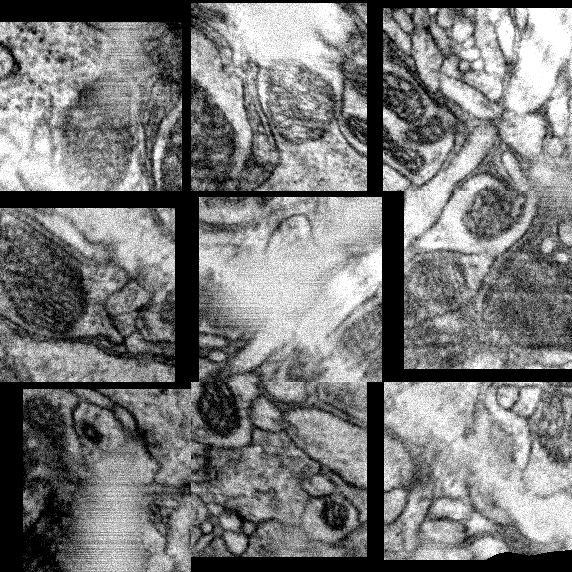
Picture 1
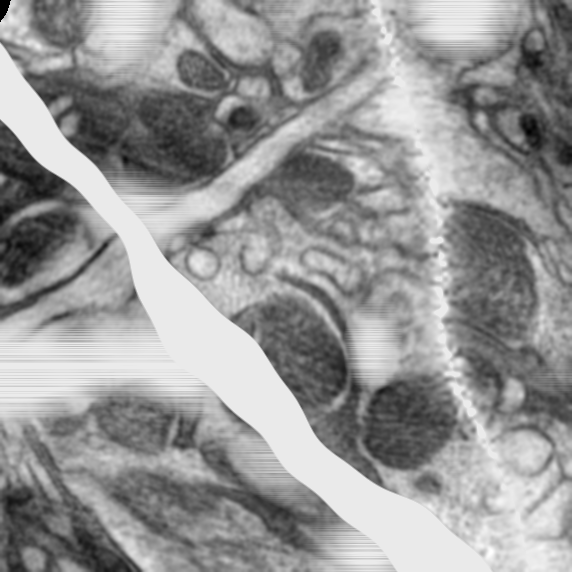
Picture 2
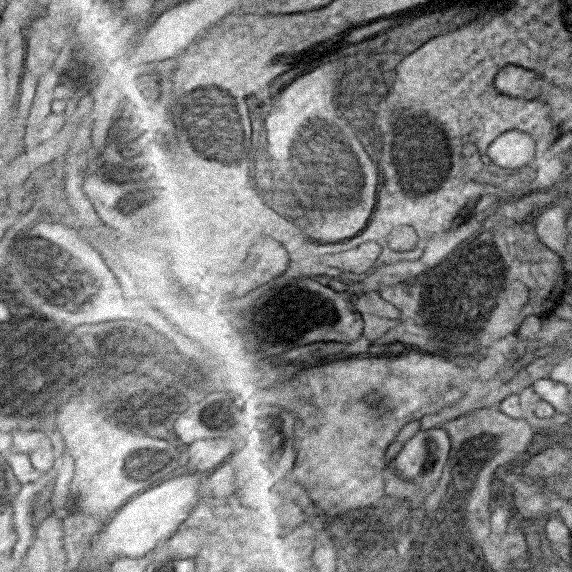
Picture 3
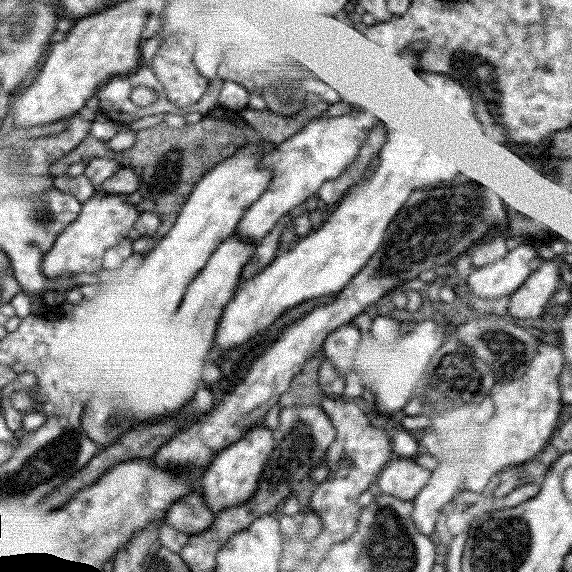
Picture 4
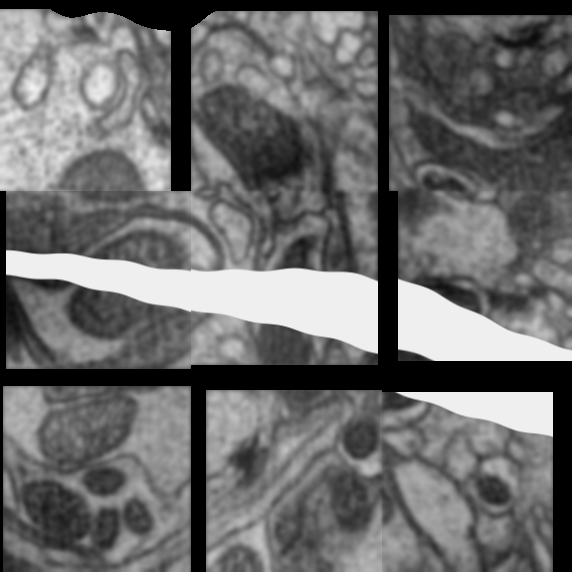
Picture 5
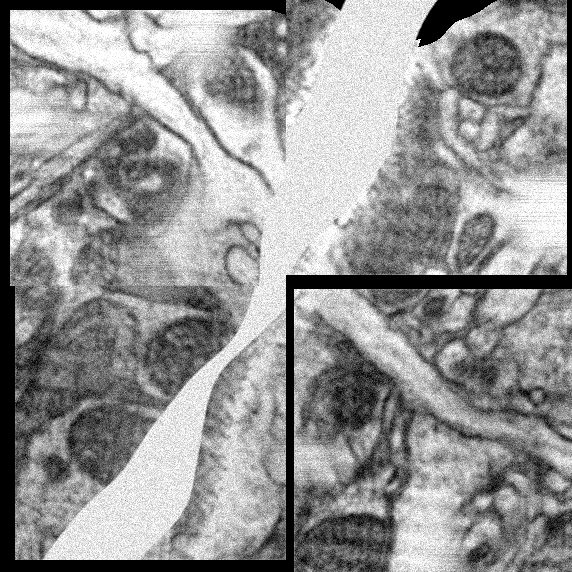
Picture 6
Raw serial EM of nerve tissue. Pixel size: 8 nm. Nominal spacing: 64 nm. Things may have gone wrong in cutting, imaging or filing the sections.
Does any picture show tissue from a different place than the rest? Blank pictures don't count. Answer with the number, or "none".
4

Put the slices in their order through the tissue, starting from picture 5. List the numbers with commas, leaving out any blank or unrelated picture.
5, 3, 1, 2, 6

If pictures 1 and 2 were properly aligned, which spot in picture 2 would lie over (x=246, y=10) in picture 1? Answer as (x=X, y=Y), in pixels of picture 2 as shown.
(x=177, y=490)

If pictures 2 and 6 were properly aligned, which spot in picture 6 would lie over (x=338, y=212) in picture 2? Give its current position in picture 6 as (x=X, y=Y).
(x=323, y=421)

